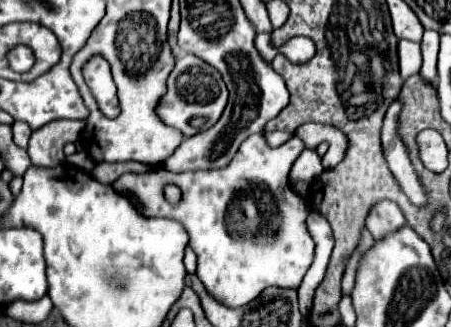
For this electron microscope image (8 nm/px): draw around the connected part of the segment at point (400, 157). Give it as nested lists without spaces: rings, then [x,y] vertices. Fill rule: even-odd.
[[[393,101],[383,123],[383,151],[389,163],[391,173],[399,181],[403,193],[409,197],[413,205],[427,205],[425,187],[421,187],[421,179],[417,179],[417,171],[413,171],[413,163],[409,159],[409,151],[405,151],[405,143],[397,135],[397,115],[401,111],[401,101]]]

